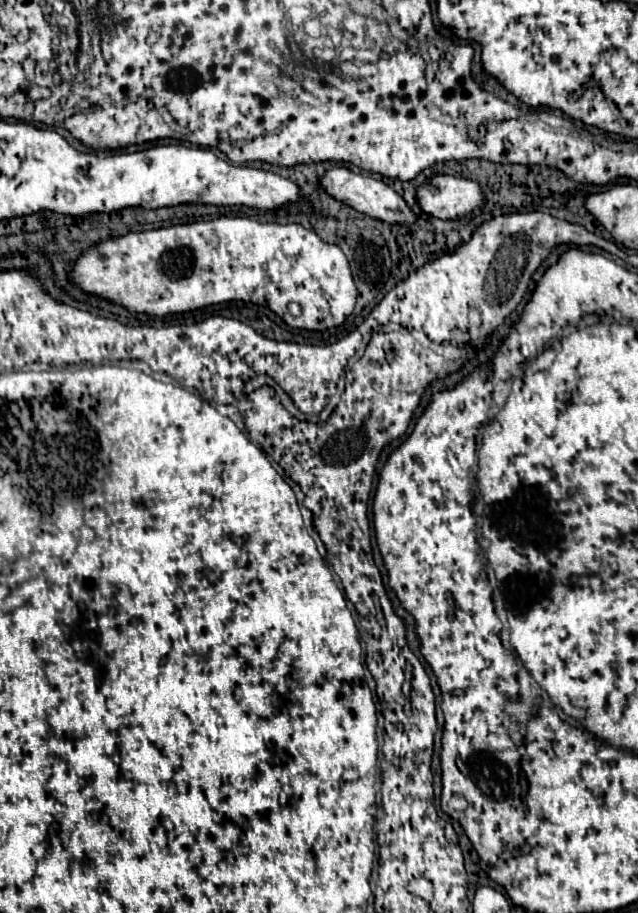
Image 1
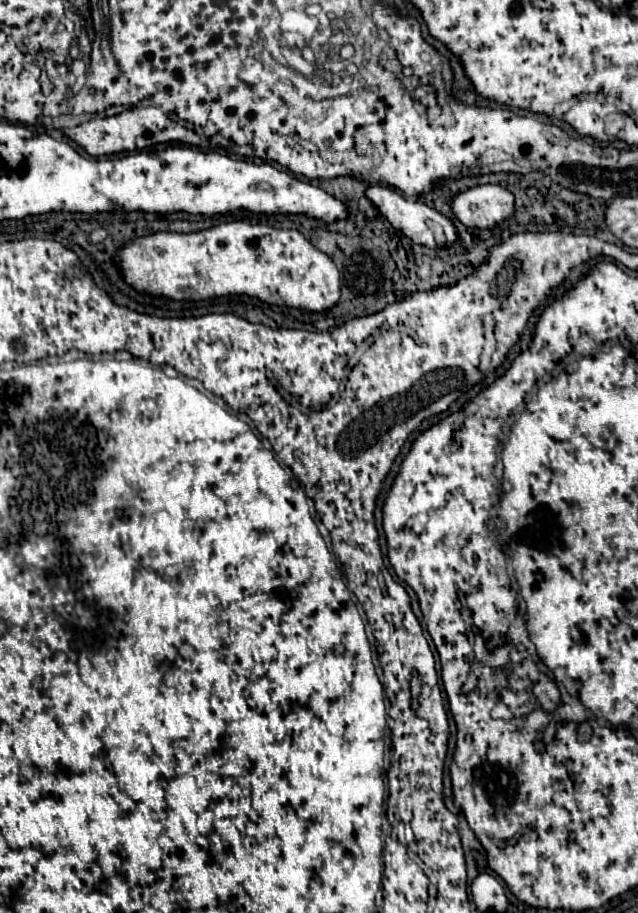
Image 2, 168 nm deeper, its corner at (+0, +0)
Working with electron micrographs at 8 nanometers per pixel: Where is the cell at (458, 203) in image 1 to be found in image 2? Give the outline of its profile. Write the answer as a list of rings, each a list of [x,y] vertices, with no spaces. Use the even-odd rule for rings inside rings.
[[[485,184],[469,188],[453,198],[453,212],[465,226],[491,230],[499,226],[503,220],[513,216],[515,202],[509,190]]]

